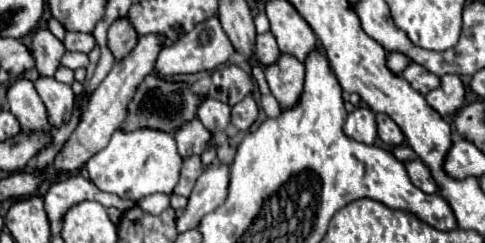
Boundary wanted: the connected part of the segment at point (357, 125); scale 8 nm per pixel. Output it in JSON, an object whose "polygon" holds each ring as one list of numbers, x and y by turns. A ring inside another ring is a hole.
{"polygon":[[357,107,353,113,349,113,345,123,345,133,361,143,375,143,377,139,377,123,375,113,369,107]]}

